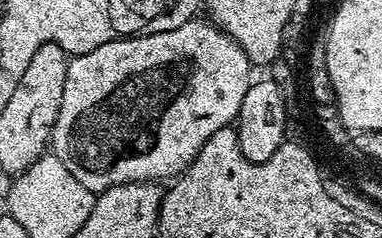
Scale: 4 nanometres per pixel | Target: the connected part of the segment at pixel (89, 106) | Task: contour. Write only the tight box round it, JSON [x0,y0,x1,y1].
[51,17,251,193]

